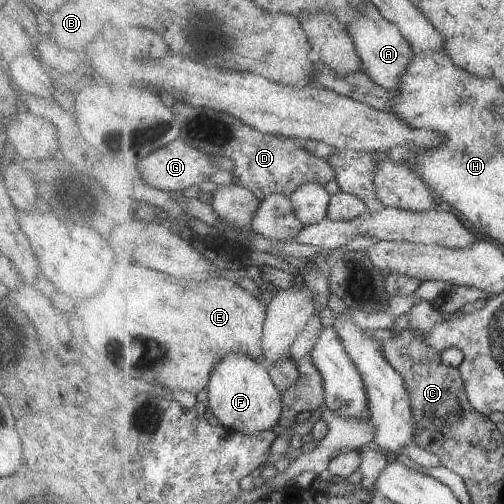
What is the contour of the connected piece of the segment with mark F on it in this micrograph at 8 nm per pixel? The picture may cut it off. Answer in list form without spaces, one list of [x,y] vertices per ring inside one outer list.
[[[231,352],[215,366],[208,386],[208,400],[207,407],[226,429],[249,436],[268,430],[281,430],[281,392],[271,378],[269,367],[251,356]]]

